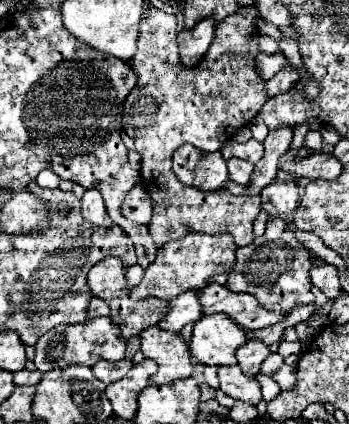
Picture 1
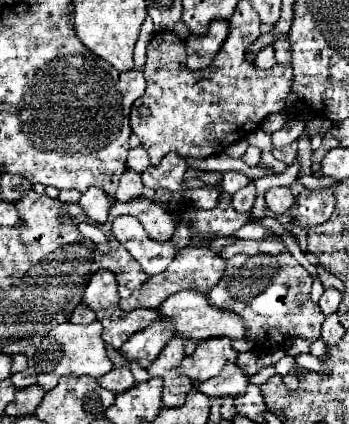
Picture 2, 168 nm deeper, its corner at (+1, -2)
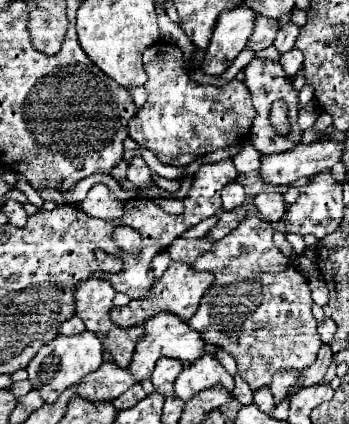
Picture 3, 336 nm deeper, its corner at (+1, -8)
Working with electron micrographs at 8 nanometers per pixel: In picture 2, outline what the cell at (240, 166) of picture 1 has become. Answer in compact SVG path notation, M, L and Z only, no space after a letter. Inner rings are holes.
M226 172L224 178L222 178L222 188L224 188L226 194L234 196L240 188L248 186L248 182L250 182L250 180L248 180L244 174L240 174L240 172Z

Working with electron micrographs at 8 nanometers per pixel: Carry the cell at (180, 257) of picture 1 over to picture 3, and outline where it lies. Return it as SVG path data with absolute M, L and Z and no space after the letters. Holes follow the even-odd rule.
M172 262L172 264L166 268L164 276L154 282L154 286L150 288L150 292L148 292L144 298L140 298L140 300L130 300L130 304L128 304L128 306L122 306L122 308L112 308L112 310L110 310L110 318L112 318L114 324L124 326L124 328L144 324L148 318L152 318L152 316L156 316L156 314L160 314L160 312L172 312L172 314L178 314L180 318L188 320L188 318L196 312L196 308L198 308L198 304L200 304L204 292L206 292L212 284L214 284L214 276L212 276L210 272L196 272L196 270L194 270L190 264L186 264L186 262Z

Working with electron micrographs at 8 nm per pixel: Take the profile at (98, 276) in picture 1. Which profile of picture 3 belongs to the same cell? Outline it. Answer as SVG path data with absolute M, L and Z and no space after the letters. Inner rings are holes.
M92 278L92 280L80 282L76 286L76 316L80 316L84 320L84 324L86 324L86 328L92 330L98 336L98 340L102 342L102 346L112 352L116 364L122 366L122 368L126 368L130 364L130 360L132 360L132 354L136 350L136 344L144 336L144 326L132 326L132 328L120 328L120 326L116 326L110 320L110 308L114 306L112 304L114 296L116 296L116 290L106 280Z

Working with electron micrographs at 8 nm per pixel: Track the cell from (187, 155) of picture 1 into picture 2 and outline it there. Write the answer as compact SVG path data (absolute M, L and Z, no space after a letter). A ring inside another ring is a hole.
M168 154L160 160L158 166L148 166L142 172L142 184L148 188L166 188L166 190L184 190L184 174L186 174L186 158L178 154Z

